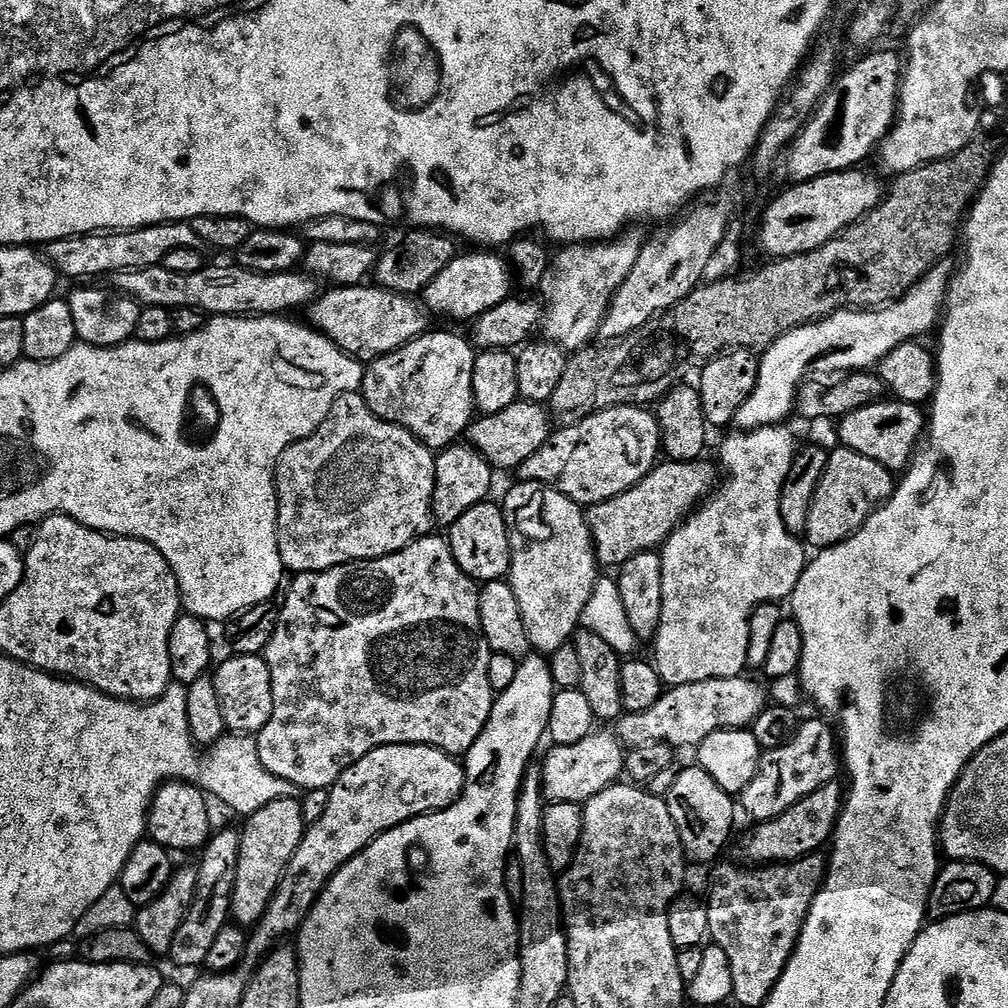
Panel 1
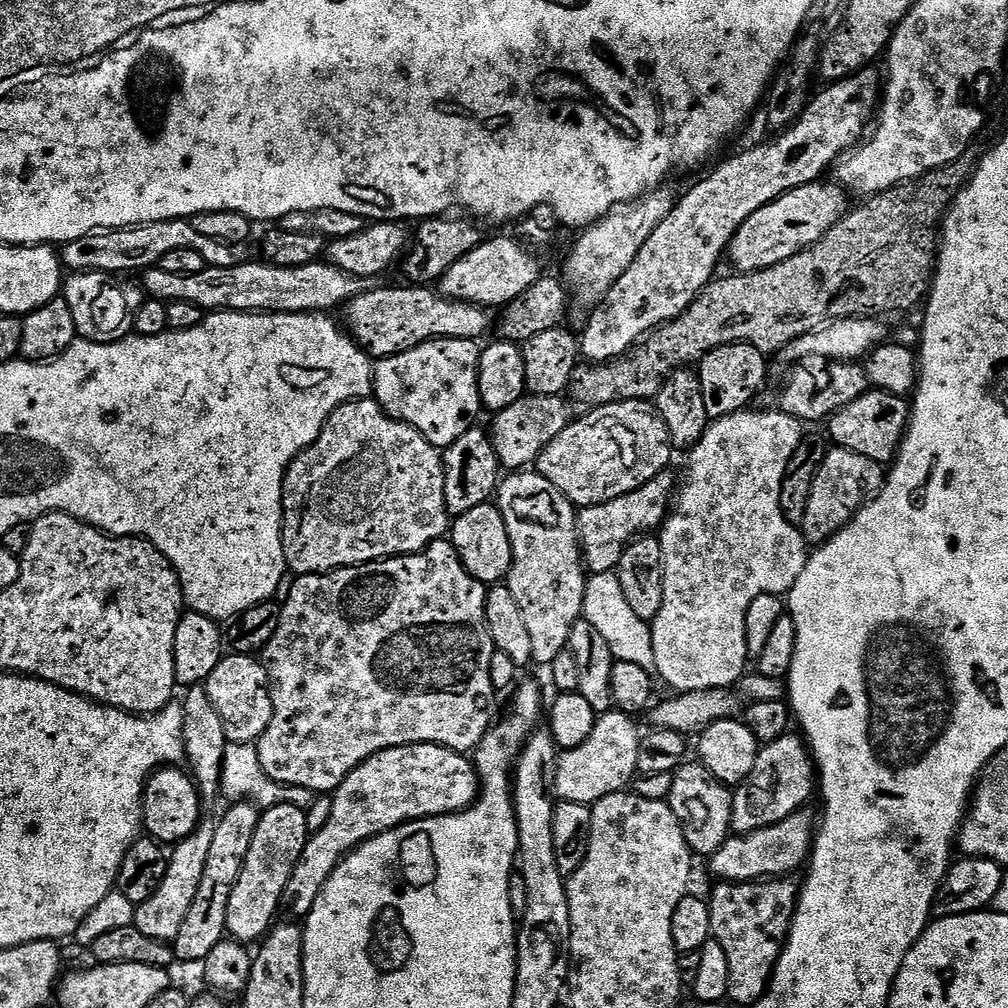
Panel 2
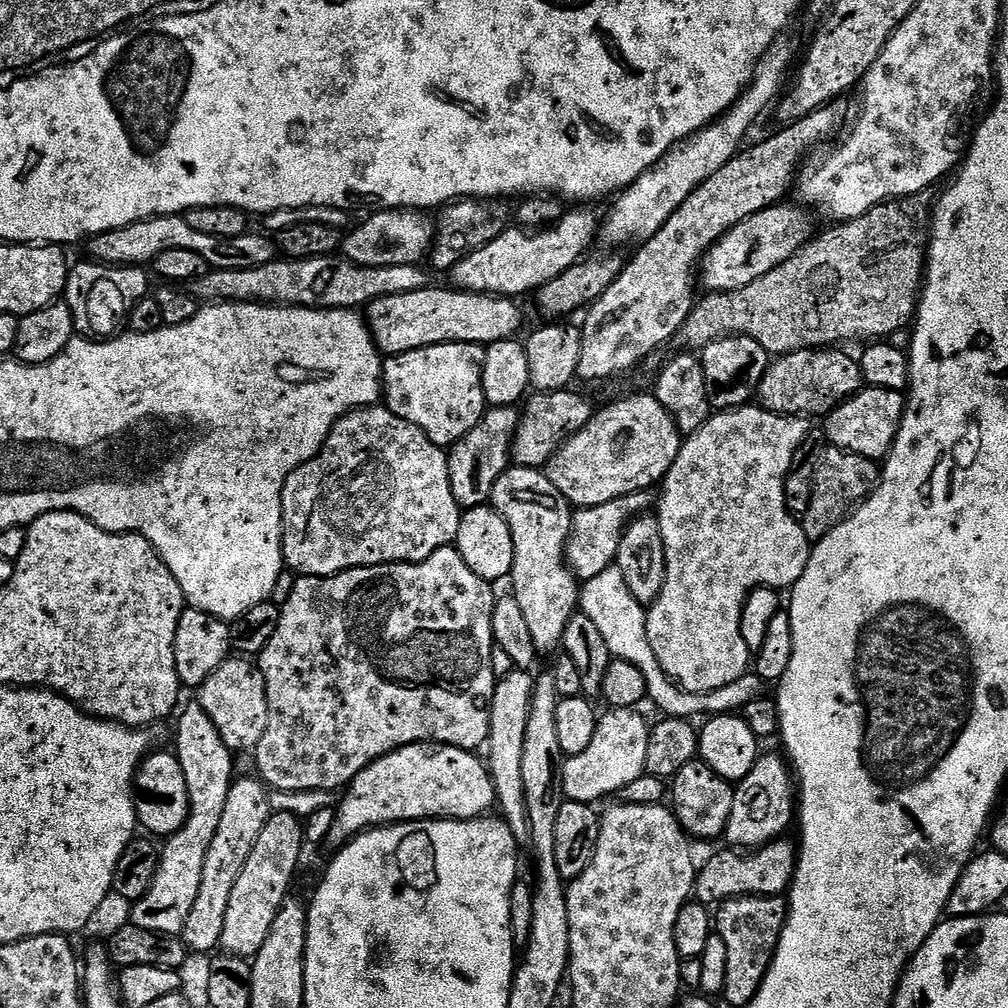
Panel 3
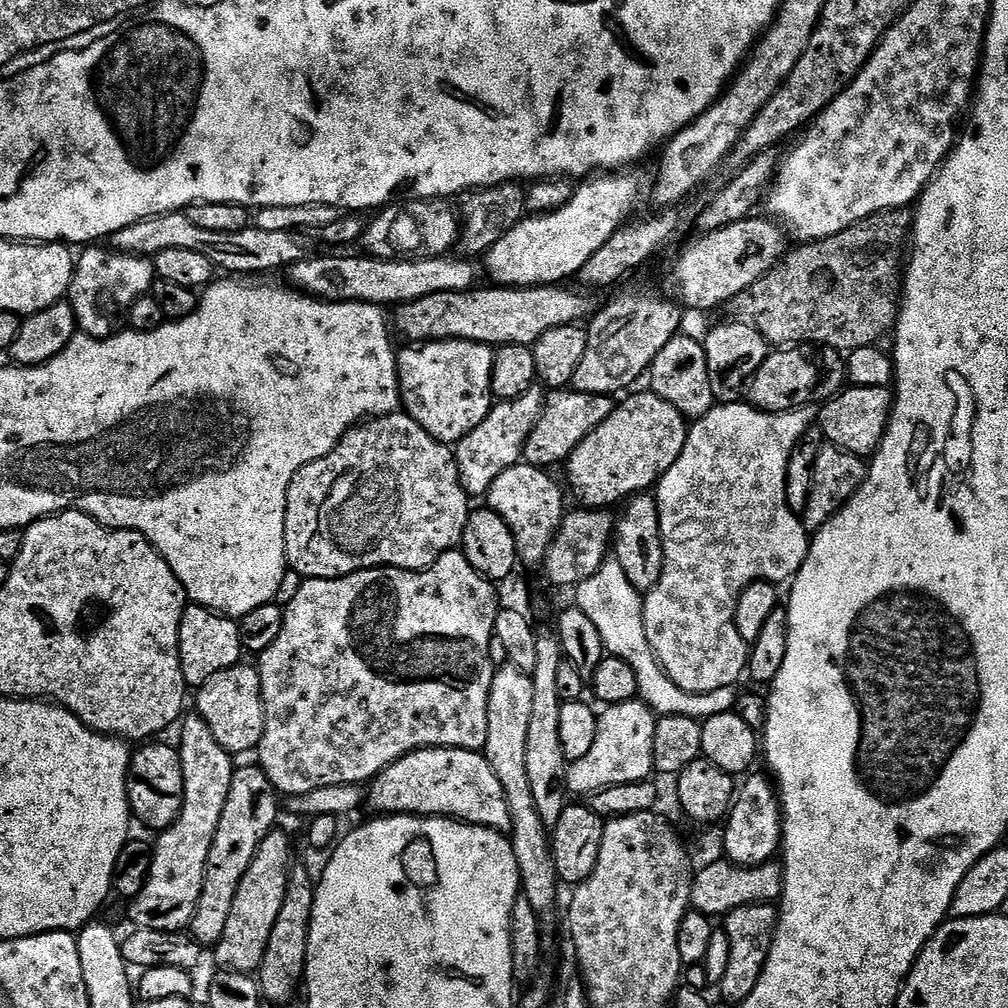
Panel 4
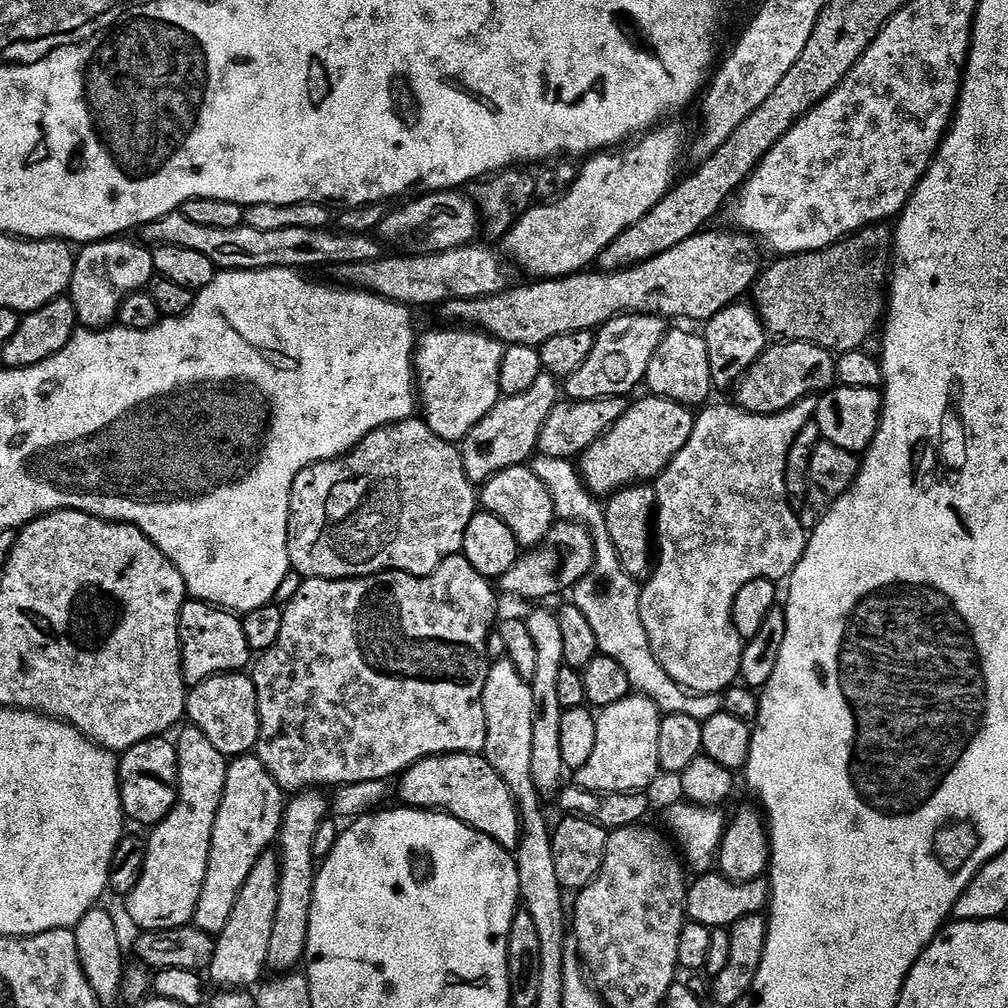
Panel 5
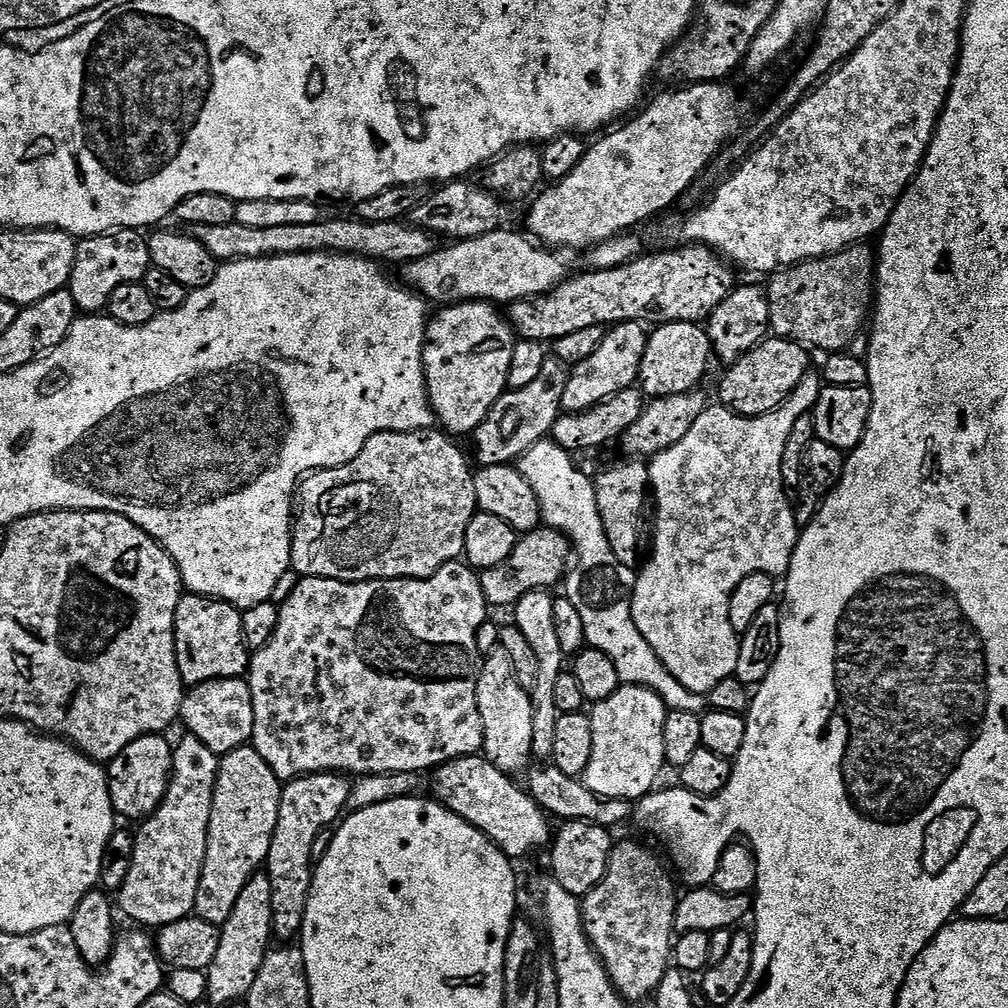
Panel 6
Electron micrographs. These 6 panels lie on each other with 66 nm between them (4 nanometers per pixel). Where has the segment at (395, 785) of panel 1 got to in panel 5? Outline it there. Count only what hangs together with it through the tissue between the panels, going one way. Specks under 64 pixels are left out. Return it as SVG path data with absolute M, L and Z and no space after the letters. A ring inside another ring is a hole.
M449 752L443 756L425 756L400 773L398 783L404 799L401 801L409 808L447 812L509 850L520 843L520 812L506 782L498 778L494 766L483 755Z

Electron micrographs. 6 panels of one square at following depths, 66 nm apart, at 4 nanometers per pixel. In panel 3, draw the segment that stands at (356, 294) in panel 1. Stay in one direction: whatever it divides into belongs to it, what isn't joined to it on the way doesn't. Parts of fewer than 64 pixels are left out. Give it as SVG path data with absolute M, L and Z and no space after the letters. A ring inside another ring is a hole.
M429 286L406 294L390 294L372 301L366 308L368 328L376 347L385 357L439 344L478 344L511 340L524 324L524 312L515 299L479 292L462 292L455 286Z

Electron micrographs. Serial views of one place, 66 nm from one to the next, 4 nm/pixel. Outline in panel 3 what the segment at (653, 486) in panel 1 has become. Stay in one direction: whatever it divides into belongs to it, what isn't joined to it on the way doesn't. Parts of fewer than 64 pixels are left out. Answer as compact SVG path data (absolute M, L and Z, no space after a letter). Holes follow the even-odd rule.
M647 491L635 492L626 494L622 498L614 498L614 502L602 502L602 506L578 508L573 511L568 544L564 547L564 559L577 581L598 578L602 570L615 565L624 529L630 521L649 511L648 495Z

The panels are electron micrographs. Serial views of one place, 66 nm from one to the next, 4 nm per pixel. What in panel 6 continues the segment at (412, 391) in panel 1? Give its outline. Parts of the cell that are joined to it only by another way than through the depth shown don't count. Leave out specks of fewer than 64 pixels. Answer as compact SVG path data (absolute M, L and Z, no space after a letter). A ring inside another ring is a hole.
M456 302L441 307L437 312L440 313L437 316L435 313L429 319L428 331L424 334L424 377L428 387L428 405L432 407L432 415L445 433L456 438L467 437L488 417L494 402L498 402L508 388L510 358L514 358L516 340L505 313L491 302Z

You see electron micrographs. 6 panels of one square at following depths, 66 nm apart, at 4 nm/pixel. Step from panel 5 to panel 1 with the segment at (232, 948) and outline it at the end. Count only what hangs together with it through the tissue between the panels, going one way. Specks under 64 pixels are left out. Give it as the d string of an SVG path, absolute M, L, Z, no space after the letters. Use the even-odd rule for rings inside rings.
M282 798L262 806L243 821L240 832L240 857L236 867L236 881L232 887L231 919L240 926L255 926L266 914L270 902L288 868L290 858L298 850L304 837L305 822L302 803L296 798Z

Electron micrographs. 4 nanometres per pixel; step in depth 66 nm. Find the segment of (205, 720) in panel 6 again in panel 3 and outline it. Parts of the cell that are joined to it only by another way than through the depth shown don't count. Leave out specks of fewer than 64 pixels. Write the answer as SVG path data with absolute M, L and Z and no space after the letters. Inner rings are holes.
M229 658L225 660L206 682L198 689L198 703L206 714L210 714L210 722L218 728L222 742L233 754L251 753L262 742L262 734L266 734L268 721L268 699L266 698L264 675L259 667L248 658Z

